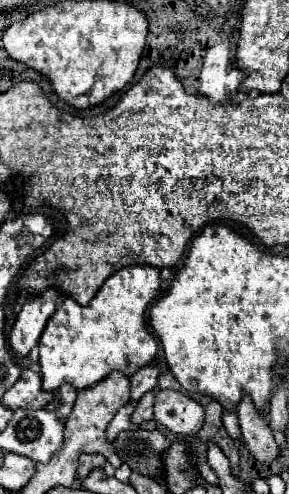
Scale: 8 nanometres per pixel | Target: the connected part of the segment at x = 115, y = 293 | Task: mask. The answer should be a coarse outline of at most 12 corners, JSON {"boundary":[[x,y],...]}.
{"boundary":[[126,266],[40,338],[42,388],[134,376],[156,356],[144,312],[160,270]]}

